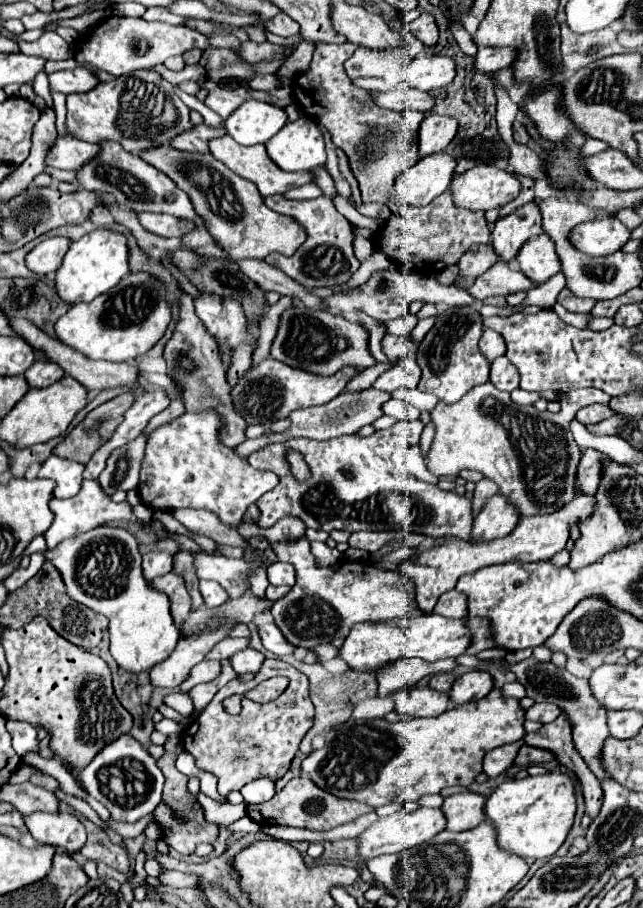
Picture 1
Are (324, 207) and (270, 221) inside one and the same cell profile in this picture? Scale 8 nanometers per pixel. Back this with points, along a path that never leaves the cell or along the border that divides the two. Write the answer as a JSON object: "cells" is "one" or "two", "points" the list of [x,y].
{"cells":"two","points":[[264,203],[270,210],[273,210],[278,214],[283,214],[285,217],[293,218],[293,221],[296,221],[297,225],[300,225],[306,232]]}

